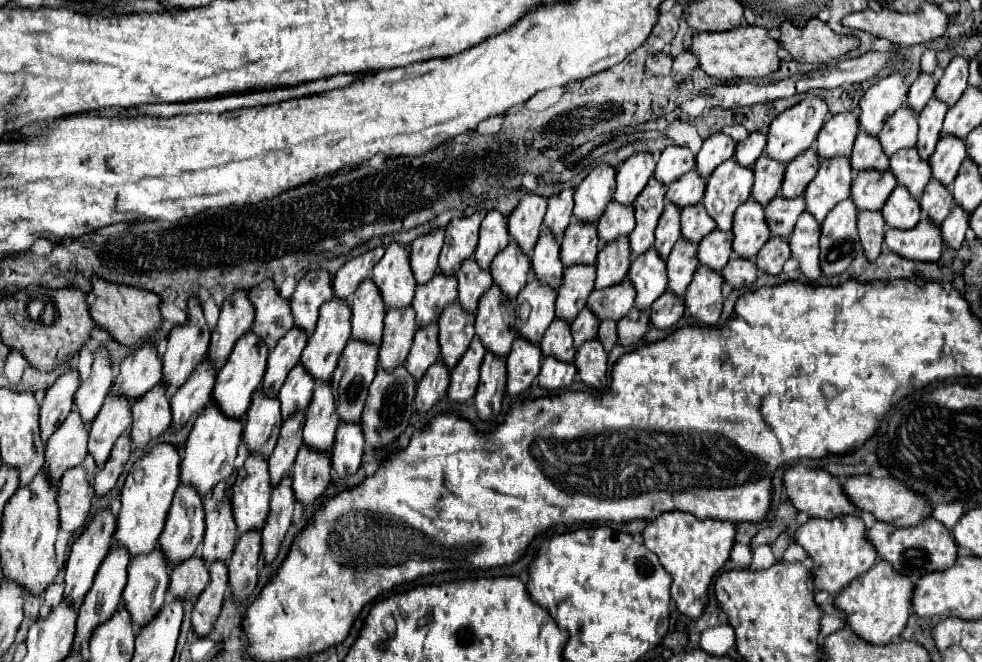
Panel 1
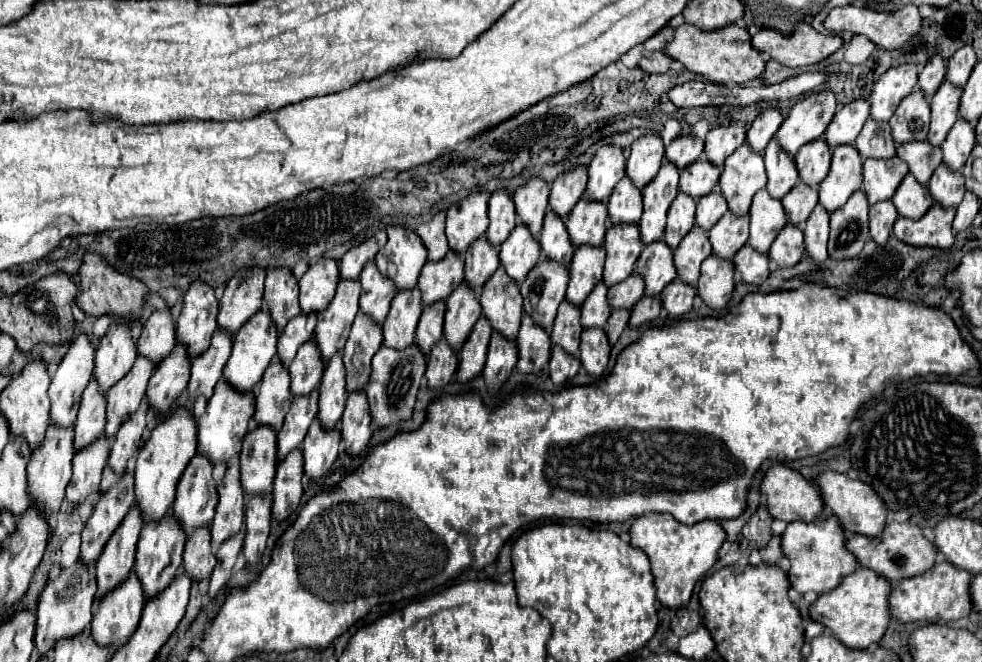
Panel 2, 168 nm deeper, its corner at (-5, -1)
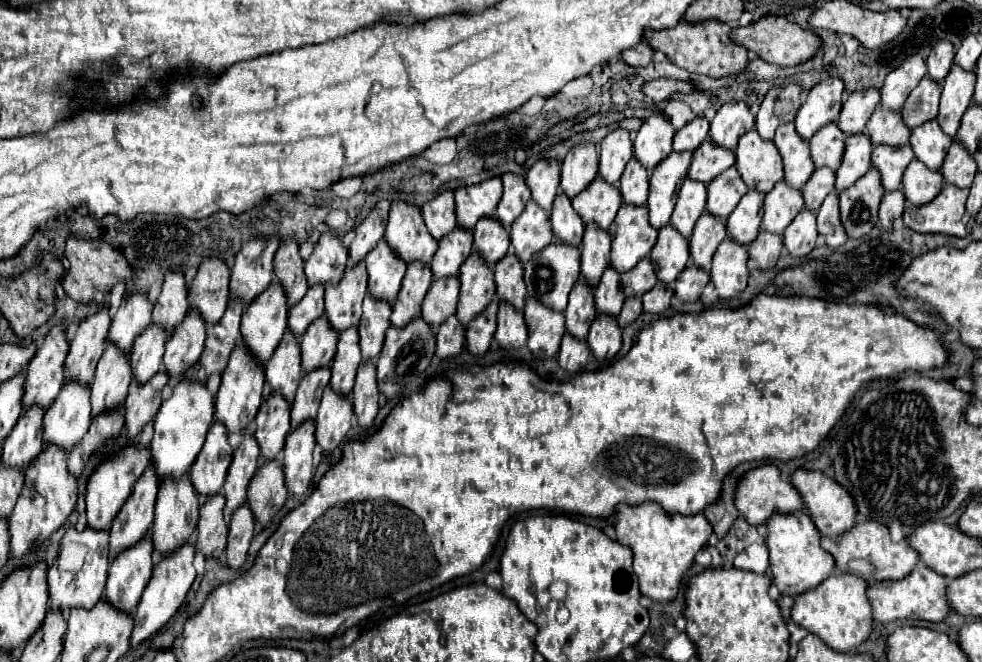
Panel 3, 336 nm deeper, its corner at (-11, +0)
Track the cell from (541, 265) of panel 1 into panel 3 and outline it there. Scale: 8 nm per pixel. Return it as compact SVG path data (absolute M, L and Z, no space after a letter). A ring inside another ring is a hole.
M558 192L556 200L554 200L552 228L554 228L556 240L580 246L580 240L584 234L584 222L580 220L580 214L574 212L572 202L568 196L564 196L564 192Z

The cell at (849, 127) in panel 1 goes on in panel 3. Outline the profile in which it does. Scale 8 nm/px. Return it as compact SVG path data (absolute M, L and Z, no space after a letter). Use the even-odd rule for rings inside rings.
M878 88L852 92L840 110L840 120L838 120L840 130L846 136L860 134L864 130L866 122L870 120L874 108L878 106L878 102L880 102L880 90Z

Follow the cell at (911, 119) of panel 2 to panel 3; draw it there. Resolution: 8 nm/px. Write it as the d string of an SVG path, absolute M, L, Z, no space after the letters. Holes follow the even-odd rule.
M924 76L920 80L920 84L910 92L902 108L902 118L908 124L908 128L916 128L938 116L940 92L942 92L940 84L936 84L930 76Z

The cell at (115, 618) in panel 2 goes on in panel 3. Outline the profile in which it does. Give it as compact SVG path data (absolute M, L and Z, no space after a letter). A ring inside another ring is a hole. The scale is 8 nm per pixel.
M144 536L144 540L138 540L114 556L106 582L106 600L112 606L124 612L132 612L136 608L152 576L152 552L154 542L150 536Z

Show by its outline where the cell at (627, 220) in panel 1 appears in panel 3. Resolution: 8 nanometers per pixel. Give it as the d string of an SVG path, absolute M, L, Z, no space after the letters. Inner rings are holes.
M632 158L624 168L624 174L620 178L620 192L622 192L622 200L626 204L634 204L634 206L646 204L648 170L636 158Z

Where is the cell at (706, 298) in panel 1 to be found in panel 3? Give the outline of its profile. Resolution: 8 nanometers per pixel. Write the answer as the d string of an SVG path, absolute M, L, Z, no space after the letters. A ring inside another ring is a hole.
M726 238L712 258L710 276L720 298L740 294L748 282L748 248Z

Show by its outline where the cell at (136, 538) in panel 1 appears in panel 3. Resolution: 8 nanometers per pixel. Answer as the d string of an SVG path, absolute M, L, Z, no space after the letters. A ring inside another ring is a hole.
M180 380L172 396L162 402L158 414L156 414L156 424L154 424L154 438L150 444L152 450L152 460L156 462L156 472L158 476L182 476L190 470L194 464L198 452L202 450L206 432L210 424L214 422L214 396L210 394L208 386L196 380Z

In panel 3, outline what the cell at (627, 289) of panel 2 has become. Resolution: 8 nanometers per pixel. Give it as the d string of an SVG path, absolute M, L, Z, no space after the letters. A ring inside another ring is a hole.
M650 258L640 260L640 264L636 264L636 268L622 274L622 288L624 288L626 296L640 298L640 296L644 296L644 292L654 288L654 284L656 284L656 274L654 274Z

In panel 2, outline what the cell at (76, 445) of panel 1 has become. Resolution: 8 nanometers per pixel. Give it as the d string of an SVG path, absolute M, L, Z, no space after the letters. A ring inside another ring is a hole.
M94 381L82 393L82 403L78 411L78 419L74 425L74 449L94 443L102 437L102 429L106 425L106 397L98 393L98 385Z

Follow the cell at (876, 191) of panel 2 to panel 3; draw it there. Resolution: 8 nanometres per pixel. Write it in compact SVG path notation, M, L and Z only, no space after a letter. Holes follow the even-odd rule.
M878 144L872 152L872 166L880 170L882 184L886 190L898 190L902 186L902 174L914 160L910 144L904 148L892 148L888 144Z

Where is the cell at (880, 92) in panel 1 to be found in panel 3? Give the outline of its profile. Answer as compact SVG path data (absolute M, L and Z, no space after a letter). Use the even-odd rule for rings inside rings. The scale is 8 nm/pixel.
M910 56L904 64L892 70L882 86L882 104L892 110L900 110L908 94L926 76L926 62L920 56Z

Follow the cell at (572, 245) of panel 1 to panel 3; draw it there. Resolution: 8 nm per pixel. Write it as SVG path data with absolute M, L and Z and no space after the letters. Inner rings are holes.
M596 176L596 180L592 180L592 184L588 184L588 188L584 188L576 200L572 200L574 210L582 216L584 222L596 222L604 230L608 230L616 218L620 204L620 190L600 180L600 176Z

